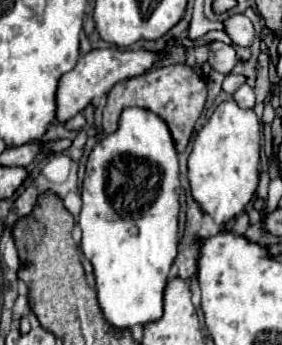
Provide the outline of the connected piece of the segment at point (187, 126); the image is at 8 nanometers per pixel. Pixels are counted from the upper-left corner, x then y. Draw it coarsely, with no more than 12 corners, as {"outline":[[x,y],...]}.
{"outline":[[188,64],[158,66],[110,90],[106,134],[122,108],[146,108],[184,152],[208,88]]}

